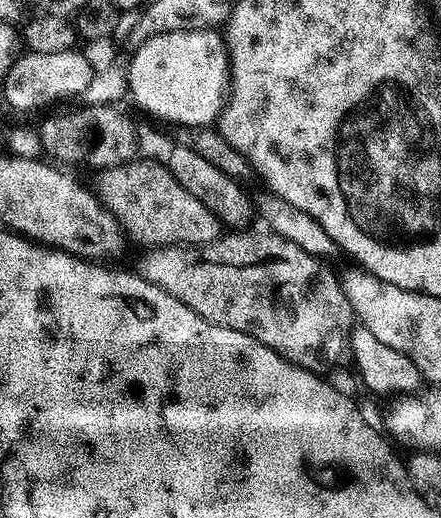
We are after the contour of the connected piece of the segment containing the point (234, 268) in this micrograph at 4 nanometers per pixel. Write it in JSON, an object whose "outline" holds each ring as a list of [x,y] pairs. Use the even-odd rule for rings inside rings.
{"outline":[[[233,230],[228,234],[222,234],[216,240],[212,240],[209,244],[198,244],[196,246],[157,246],[149,253],[145,261],[139,268],[140,275],[149,280],[155,286],[159,286],[163,290],[167,290],[167,294],[171,294],[171,298],[179,298],[179,302],[183,302],[183,306],[191,306],[191,310],[195,310],[195,314],[199,314],[208,324],[215,326],[227,326],[231,330],[239,330],[243,334],[249,334],[251,338],[255,338],[263,346],[267,346],[271,350],[278,352],[280,356],[285,358],[290,364],[305,368],[308,372],[316,374],[325,374],[332,364],[337,364],[341,360],[341,355],[346,355],[347,349],[351,344],[351,337],[355,331],[355,315],[351,302],[347,298],[347,294],[341,289],[341,281],[338,273],[333,273],[329,269],[328,263],[322,262],[316,256],[307,254],[307,250],[299,250],[299,246],[295,246],[295,242],[291,242],[282,236],[276,236],[275,233],[268,230],[262,232],[253,232],[254,230]]]}

